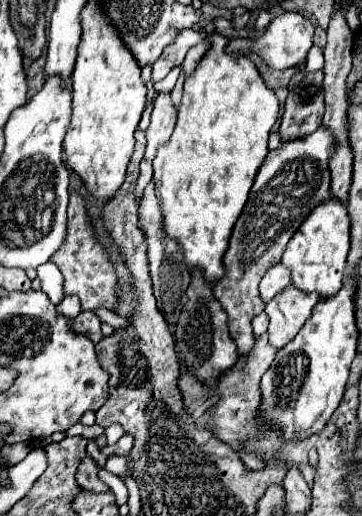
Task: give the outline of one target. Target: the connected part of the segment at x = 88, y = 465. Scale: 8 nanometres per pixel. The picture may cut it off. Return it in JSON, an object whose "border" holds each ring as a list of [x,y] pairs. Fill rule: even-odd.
{"border":[[[85,455],[79,463],[79,469],[75,473],[75,479],[77,483],[83,487],[83,489],[91,489],[91,491],[107,491],[109,487],[97,477],[97,465],[95,461],[91,461],[89,455]]]}

